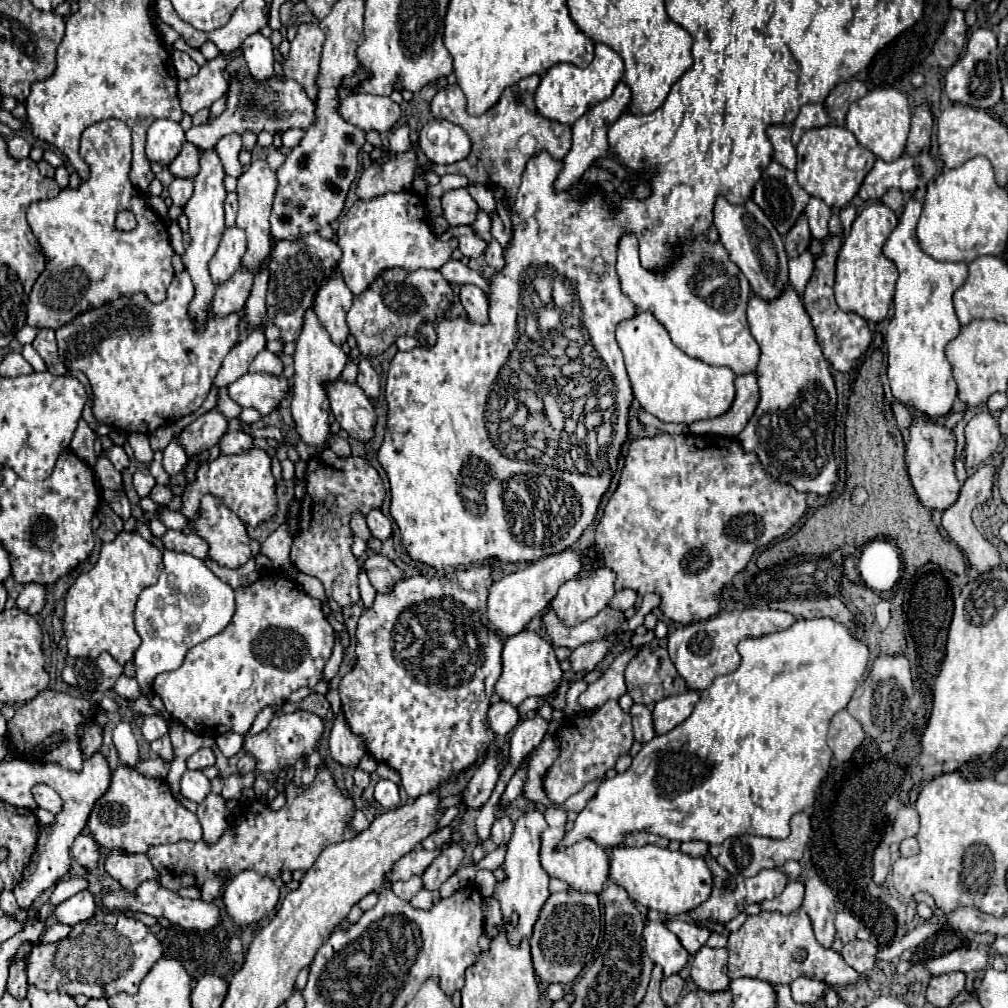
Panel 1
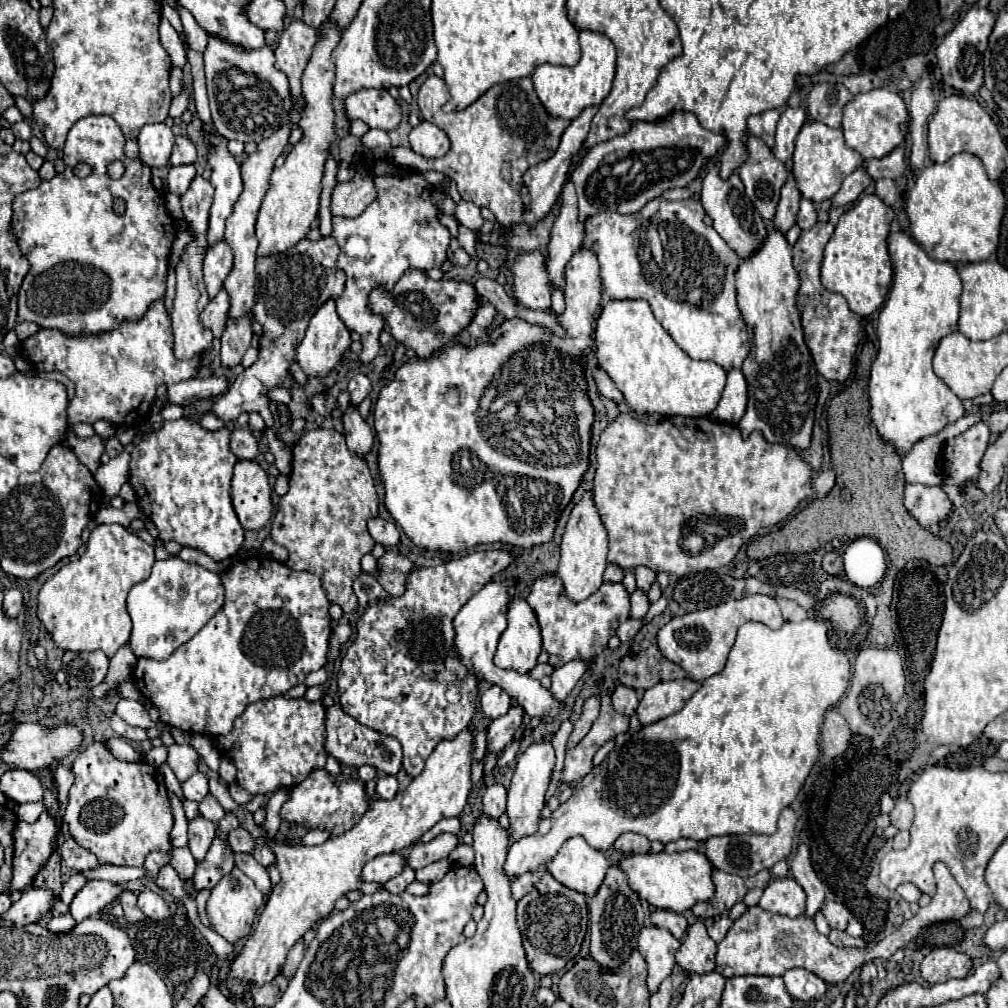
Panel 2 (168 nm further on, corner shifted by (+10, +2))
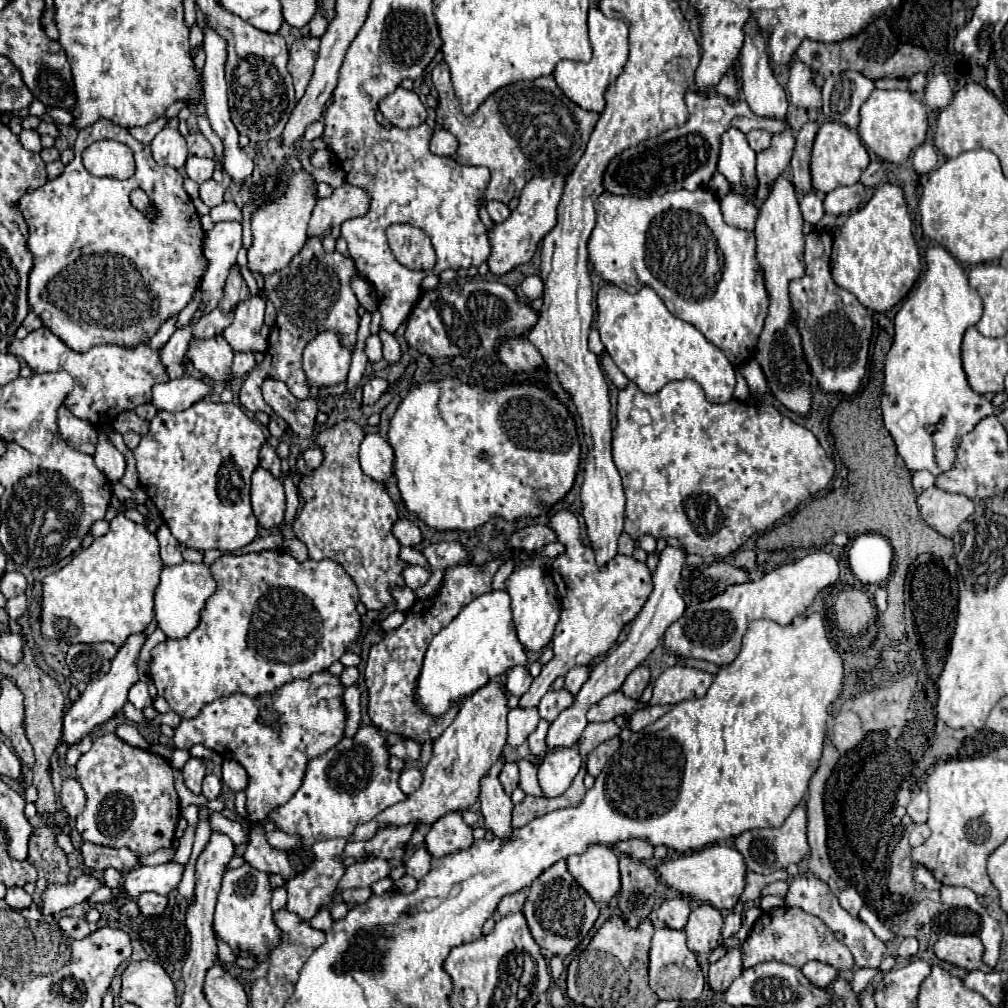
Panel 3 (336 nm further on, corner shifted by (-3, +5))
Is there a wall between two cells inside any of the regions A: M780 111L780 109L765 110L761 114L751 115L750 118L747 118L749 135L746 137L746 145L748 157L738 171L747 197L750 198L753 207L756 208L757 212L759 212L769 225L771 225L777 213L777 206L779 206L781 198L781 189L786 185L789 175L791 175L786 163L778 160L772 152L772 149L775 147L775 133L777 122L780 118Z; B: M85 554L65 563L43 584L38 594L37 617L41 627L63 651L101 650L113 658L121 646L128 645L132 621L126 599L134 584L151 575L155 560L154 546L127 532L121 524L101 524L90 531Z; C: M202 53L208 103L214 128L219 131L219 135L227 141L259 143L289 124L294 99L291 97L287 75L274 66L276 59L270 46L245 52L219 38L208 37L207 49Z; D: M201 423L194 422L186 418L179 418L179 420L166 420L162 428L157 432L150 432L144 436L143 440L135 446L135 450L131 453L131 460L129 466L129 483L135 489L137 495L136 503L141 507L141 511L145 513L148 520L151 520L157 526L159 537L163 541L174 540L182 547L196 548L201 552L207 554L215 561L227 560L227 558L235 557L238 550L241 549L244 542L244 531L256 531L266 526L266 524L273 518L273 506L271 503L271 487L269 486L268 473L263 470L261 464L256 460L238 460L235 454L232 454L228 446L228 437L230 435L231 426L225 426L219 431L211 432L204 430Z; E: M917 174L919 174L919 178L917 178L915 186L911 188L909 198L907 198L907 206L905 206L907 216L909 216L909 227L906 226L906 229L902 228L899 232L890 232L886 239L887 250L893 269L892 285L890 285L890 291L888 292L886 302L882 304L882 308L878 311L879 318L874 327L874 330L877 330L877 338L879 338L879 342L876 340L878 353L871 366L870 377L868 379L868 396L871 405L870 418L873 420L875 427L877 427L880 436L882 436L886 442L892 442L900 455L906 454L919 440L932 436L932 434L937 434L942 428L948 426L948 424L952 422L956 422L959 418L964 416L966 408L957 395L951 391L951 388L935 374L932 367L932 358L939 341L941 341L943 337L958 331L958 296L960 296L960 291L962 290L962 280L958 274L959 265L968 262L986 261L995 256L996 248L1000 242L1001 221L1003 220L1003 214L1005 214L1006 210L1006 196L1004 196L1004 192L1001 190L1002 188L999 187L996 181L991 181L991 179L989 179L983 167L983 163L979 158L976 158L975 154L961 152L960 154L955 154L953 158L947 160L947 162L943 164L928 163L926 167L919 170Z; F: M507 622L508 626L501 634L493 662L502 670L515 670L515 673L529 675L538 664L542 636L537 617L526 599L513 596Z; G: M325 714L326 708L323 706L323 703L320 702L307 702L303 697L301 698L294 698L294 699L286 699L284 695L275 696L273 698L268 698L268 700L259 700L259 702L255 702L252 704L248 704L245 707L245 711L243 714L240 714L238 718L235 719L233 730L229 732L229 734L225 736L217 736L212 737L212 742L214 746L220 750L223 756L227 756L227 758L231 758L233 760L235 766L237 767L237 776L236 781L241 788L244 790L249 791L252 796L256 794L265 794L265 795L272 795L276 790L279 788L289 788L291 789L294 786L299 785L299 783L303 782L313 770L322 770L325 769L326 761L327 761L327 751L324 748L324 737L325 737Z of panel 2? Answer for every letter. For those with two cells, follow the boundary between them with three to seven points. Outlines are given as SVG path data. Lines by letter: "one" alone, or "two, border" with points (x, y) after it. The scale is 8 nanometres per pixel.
A: two, border (749, 134), (754, 133), (771, 149)
B: one
C: one
D: two, border (238, 460), (233, 466), (229, 484), (229, 497), (236, 518), (244, 530)
E: two, border (906, 228), (909, 234), (930, 257), (936, 260), (951, 261), (958, 266)
F: one
G: one

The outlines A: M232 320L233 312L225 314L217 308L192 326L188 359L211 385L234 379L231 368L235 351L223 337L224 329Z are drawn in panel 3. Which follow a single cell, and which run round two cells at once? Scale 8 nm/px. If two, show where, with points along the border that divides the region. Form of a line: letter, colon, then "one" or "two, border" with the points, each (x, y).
A: two, border (222, 335), (217, 334), (207, 339), (192, 340)

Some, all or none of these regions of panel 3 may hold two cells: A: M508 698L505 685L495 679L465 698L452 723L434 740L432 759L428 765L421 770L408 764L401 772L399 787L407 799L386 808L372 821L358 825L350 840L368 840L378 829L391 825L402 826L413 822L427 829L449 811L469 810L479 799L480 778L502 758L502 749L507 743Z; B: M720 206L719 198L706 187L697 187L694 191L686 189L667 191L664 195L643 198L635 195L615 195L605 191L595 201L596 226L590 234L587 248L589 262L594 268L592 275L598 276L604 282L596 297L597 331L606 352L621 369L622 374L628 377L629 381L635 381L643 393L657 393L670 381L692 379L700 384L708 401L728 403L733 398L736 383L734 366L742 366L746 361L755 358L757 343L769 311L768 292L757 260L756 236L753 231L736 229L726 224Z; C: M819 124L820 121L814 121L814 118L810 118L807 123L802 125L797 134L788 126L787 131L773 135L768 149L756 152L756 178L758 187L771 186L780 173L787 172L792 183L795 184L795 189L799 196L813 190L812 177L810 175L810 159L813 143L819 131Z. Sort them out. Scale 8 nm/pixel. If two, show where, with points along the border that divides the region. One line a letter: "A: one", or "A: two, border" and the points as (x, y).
A: two, border (423, 770), (421, 784), (407, 796)
B: two, border (604, 283), (613, 283), (632, 293), (648, 285), (674, 315), (693, 324), (733, 366)
C: two, border (795, 133), (794, 146), (787, 171)

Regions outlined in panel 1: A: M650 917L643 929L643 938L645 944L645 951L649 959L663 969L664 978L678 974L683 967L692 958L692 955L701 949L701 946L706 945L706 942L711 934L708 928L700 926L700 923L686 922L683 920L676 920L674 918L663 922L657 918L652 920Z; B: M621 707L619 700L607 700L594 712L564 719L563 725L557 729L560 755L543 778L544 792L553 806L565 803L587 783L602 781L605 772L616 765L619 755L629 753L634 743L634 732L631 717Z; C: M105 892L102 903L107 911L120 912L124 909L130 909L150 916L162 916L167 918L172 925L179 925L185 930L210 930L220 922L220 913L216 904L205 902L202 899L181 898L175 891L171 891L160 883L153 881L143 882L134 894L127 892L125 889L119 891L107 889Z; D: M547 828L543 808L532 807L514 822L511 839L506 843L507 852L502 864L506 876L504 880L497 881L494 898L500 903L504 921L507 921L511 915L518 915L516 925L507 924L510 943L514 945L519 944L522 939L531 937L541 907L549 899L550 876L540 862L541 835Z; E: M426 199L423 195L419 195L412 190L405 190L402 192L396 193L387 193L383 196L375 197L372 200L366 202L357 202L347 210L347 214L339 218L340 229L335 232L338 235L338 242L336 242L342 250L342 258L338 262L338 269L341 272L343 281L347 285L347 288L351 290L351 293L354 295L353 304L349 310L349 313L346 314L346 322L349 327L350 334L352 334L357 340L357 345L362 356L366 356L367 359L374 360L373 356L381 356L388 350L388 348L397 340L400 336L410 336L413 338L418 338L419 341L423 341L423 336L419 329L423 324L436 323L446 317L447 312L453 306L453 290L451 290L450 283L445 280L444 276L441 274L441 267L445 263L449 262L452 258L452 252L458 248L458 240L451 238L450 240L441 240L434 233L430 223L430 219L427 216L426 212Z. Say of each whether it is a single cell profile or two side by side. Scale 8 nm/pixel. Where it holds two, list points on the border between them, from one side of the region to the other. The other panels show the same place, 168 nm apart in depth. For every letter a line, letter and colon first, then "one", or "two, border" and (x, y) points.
A: two, border (665, 922), (677, 939), (691, 955)
B: one
C: one
D: one
E: two, border (439, 270), (424, 267), (411, 271), (399, 267), (385, 269), (362, 292), (354, 296)

